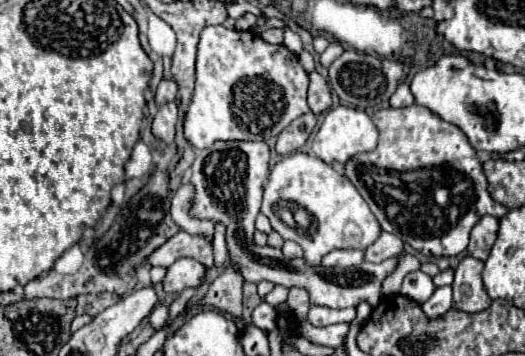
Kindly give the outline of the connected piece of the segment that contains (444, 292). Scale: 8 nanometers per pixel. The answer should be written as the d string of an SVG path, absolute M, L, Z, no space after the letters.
M450 286L438 288L424 304L420 304L420 308L430 320L444 316L452 308L452 288Z

